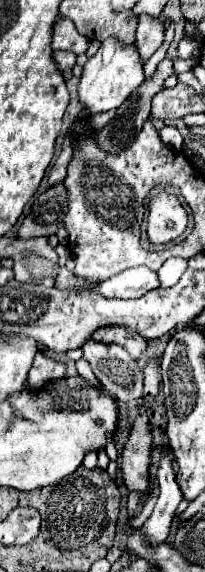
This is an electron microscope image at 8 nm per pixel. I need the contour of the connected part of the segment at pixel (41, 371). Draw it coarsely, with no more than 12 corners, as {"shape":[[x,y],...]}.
{"shape":[[39,352],[29,370],[29,386],[37,390],[63,378],[67,368]]}

